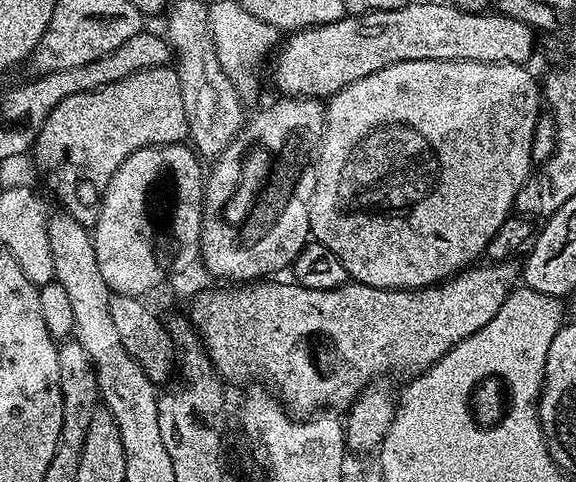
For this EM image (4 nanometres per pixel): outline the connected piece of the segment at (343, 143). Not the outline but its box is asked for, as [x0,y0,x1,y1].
[309,61,541,291]

